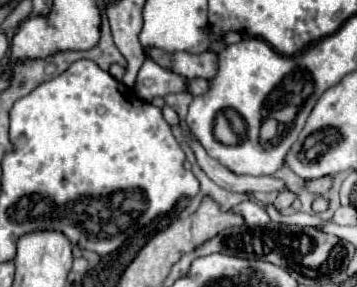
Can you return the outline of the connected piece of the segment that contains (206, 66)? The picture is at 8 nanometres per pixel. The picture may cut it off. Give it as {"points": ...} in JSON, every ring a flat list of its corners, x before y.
{"points":[[150,48,146,54,148,54,148,58,158,62,160,66,164,66,166,70,178,72,178,74,186,76,188,80,192,80,192,78,212,80,216,76,216,72,218,72,218,54,212,52,212,50,202,52,202,54,180,52,180,54,168,56,162,50]]}

